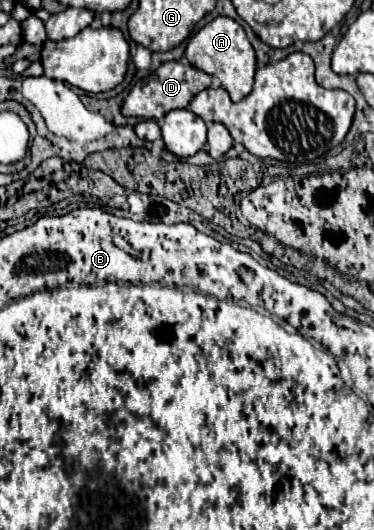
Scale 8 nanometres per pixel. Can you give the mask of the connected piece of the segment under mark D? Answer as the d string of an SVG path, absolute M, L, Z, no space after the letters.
M164 62L154 74L150 74L148 78L140 80L128 94L128 98L122 104L122 114L124 116L138 116L138 118L148 118L148 120L160 120L164 118L170 110L176 108L186 108L190 104L190 100L210 88L212 76L194 68L194 66L186 66L180 62Z

